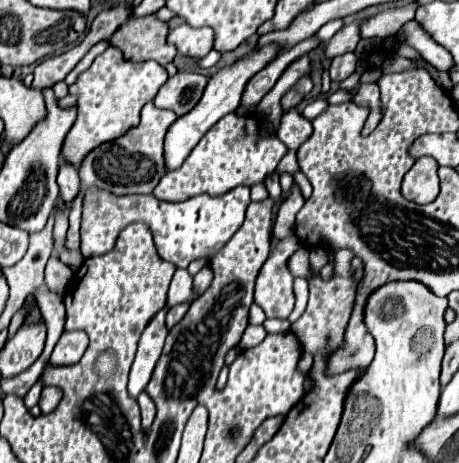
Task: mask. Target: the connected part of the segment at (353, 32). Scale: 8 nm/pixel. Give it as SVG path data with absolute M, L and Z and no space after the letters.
M354 21L354 23L346 25L344 29L340 29L330 39L330 43L326 47L326 55L328 57L336 57L336 55L342 55L346 51L354 51L358 41L360 41L360 21Z

